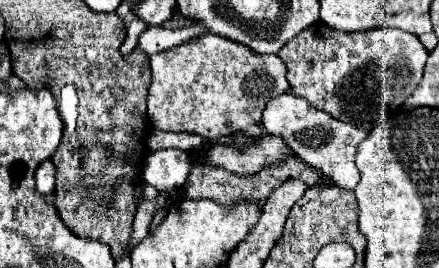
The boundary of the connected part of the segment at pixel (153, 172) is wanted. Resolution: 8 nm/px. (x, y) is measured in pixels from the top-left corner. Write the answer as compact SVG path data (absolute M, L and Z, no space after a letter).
M158 150L152 152L144 166L144 180L158 188L160 192L168 192L180 188L190 172L190 152L184 150Z

